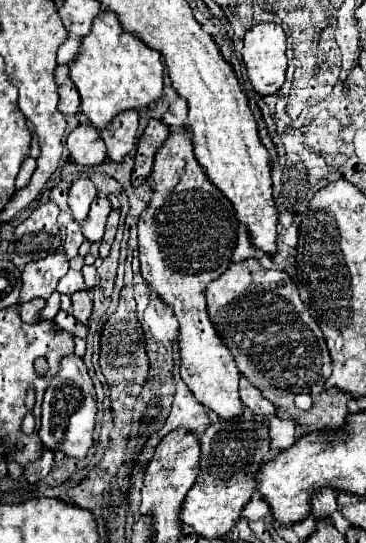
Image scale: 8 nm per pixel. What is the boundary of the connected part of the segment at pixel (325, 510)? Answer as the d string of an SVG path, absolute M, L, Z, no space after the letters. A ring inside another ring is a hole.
M322 487L312 495L312 515L316 519L326 519L336 509L338 509L338 503L336 503L336 491L334 489Z

